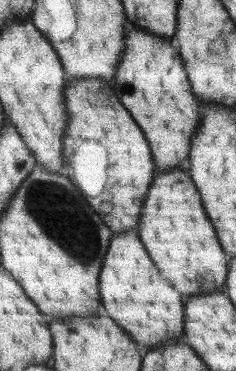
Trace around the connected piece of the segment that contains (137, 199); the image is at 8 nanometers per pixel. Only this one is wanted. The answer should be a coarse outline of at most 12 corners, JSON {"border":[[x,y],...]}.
{"border":[[97,78],[66,82],[62,157],[97,141],[85,197],[111,233],[137,227],[155,170],[143,132]]}

